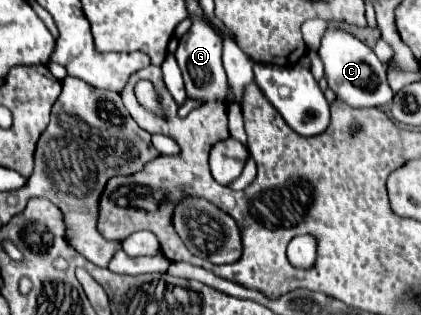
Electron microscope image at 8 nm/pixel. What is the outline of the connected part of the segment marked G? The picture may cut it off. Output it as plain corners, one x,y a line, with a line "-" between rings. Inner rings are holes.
192,16
192,26
184,34
184,38
180,38
180,44
178,44
174,56
182,70
188,98
202,100
202,102
226,102
228,80
226,80
224,66
222,66
222,42
220,42
218,34
208,26
208,22

